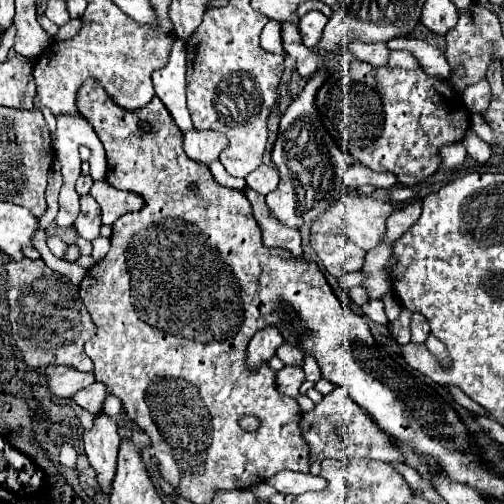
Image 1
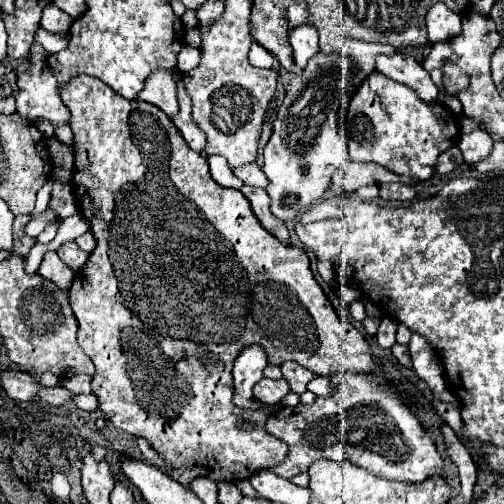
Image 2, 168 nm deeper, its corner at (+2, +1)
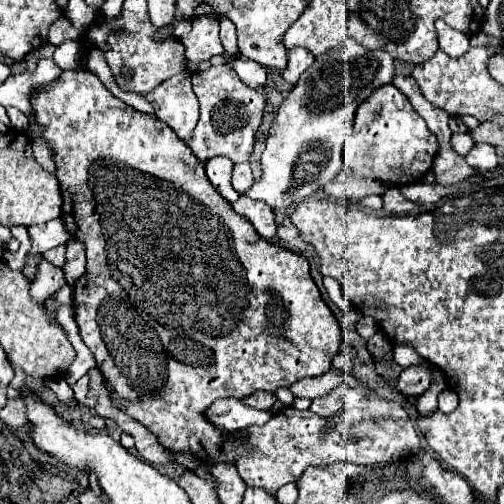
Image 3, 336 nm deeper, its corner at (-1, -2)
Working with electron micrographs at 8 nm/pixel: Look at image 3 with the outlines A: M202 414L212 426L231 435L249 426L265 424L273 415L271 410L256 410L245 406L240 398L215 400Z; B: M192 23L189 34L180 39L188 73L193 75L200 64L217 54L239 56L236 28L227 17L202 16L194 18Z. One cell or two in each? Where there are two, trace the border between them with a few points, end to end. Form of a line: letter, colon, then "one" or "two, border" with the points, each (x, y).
A: one
B: two, border (219, 18), (219, 38), (224, 52)

